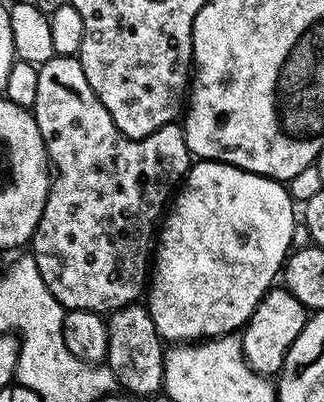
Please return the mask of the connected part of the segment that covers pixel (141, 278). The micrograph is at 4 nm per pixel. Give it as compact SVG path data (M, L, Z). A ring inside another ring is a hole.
M54 55L39 67L38 77L32 111L46 142L54 173L42 217L32 237L33 258L36 266L40 266L40 278L44 278L48 290L52 290L52 298L66 310L109 314L141 301L147 291L146 275L152 272L160 221L192 163L186 133L173 123L142 140L128 139L116 122L112 122L112 114L104 110L104 102L96 98L92 86L88 86L84 66L77 56Z

